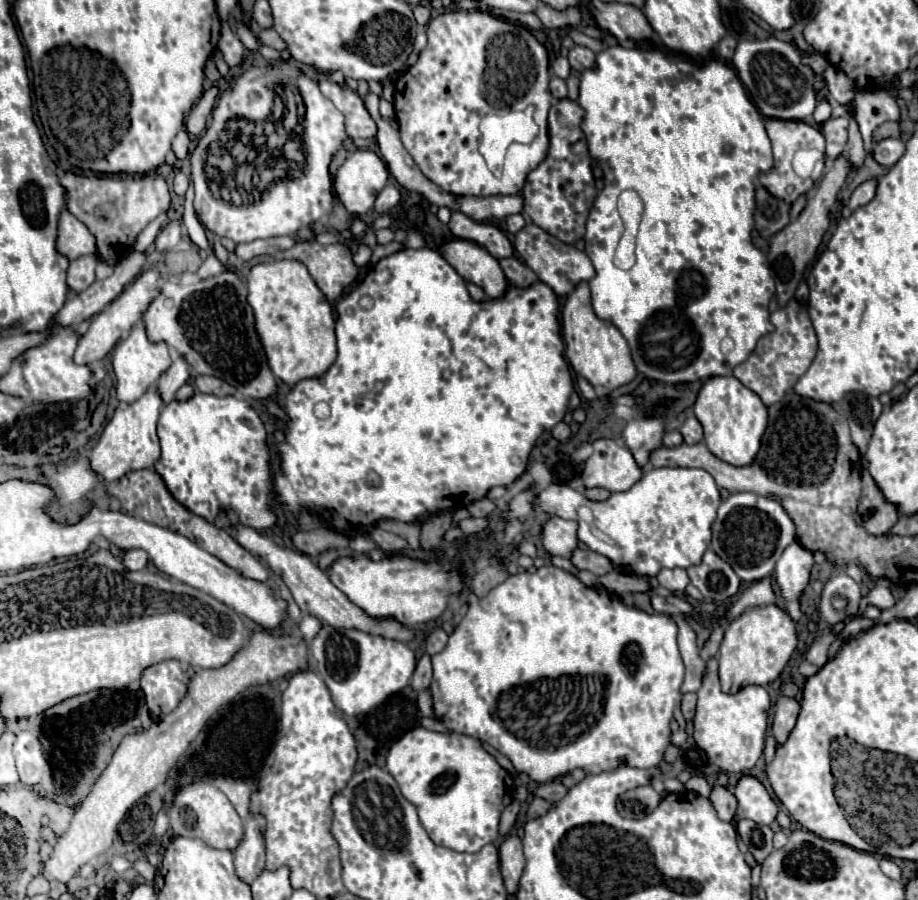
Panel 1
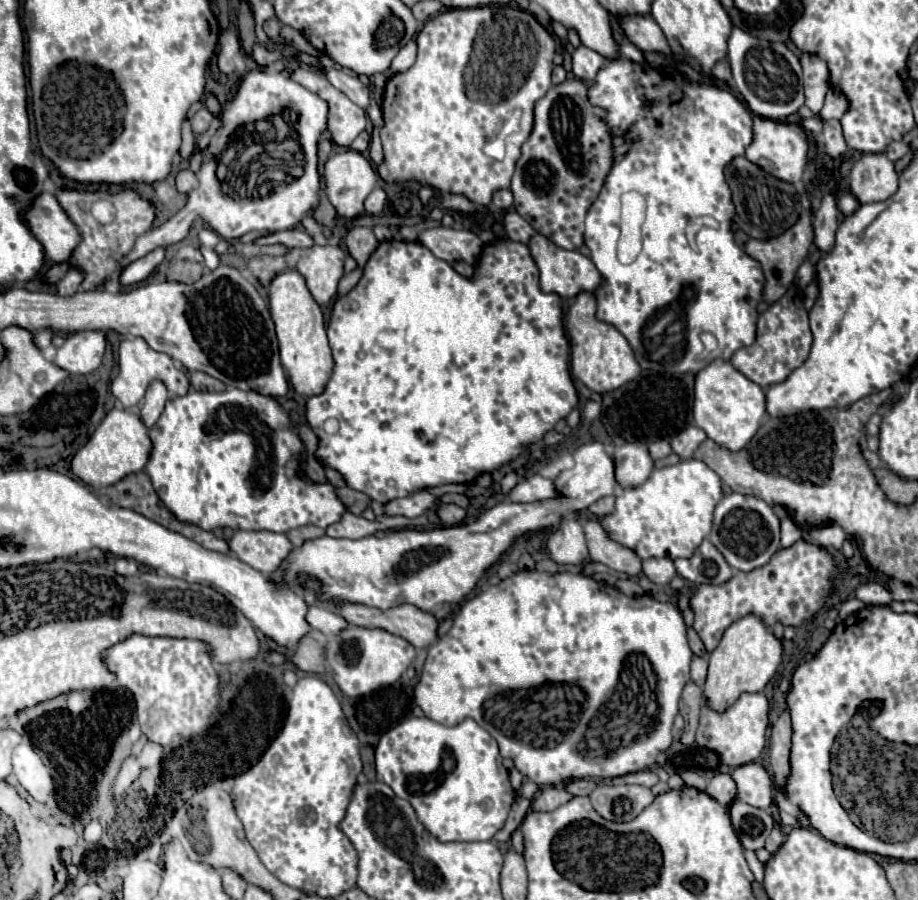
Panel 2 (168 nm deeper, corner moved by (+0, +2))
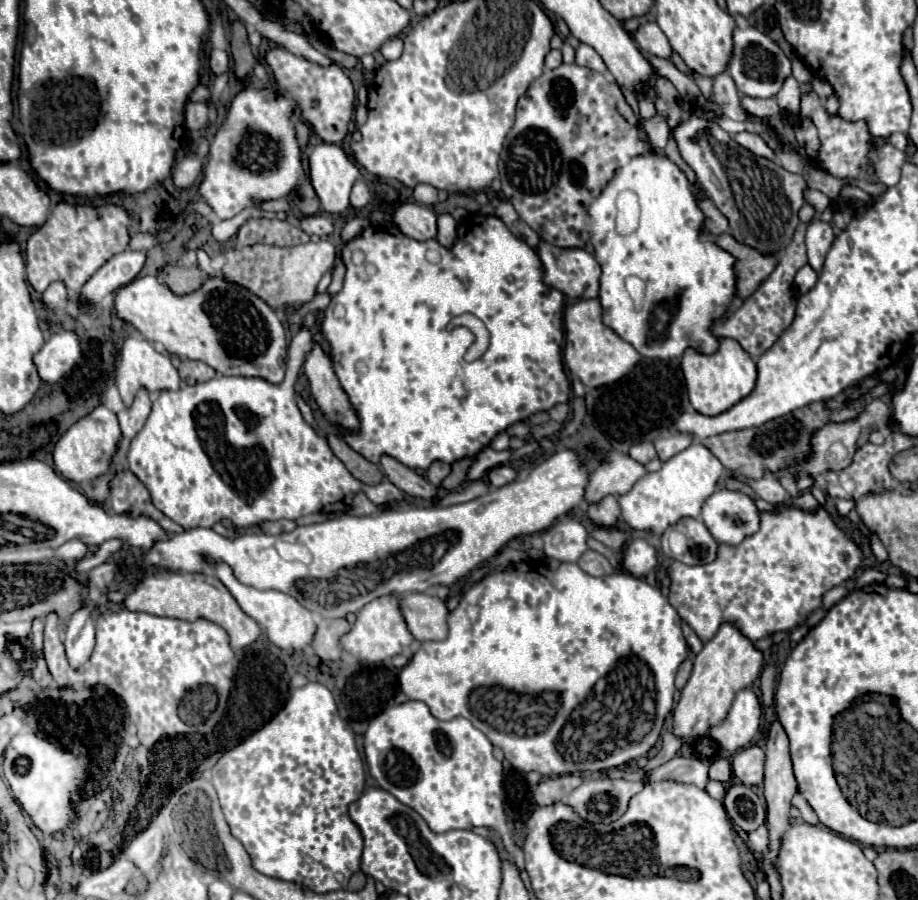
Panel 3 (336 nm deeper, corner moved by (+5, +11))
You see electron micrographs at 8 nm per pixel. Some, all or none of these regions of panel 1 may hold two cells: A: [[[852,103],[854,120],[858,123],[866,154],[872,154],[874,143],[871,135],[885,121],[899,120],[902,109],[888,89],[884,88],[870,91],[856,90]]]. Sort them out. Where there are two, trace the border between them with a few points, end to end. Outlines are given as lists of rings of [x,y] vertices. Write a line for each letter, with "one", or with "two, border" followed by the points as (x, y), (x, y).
A: one

